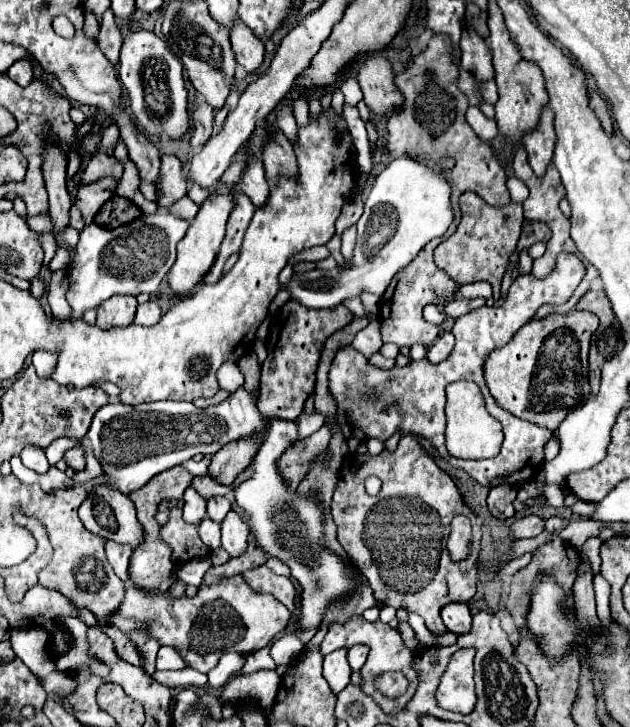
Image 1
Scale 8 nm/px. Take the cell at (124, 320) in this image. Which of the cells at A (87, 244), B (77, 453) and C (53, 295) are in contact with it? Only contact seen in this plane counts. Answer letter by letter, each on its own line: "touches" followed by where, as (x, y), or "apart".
A: touches (115, 294)
B: apart
C: apart

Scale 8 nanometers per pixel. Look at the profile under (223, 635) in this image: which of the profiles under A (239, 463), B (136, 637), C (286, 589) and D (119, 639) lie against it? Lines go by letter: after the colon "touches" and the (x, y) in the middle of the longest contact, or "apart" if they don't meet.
A: apart
B: touches (147, 635)
C: touches (265, 593)
D: touches (119, 629)

